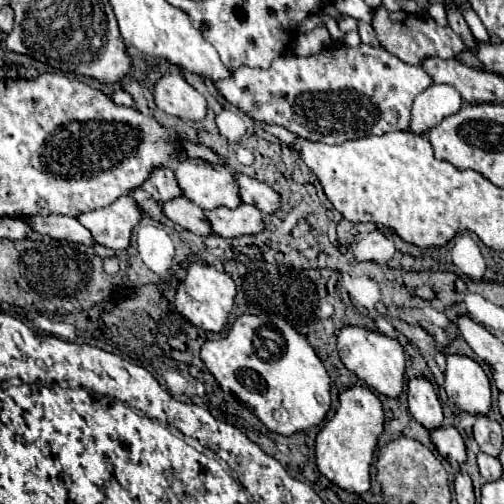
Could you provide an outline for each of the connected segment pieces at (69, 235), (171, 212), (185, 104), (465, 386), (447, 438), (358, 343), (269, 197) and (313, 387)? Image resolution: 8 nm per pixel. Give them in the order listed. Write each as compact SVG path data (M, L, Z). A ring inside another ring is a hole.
M29 216L23 218L25 224L31 226L33 232L39 232L43 236L51 236L55 240L67 240L77 244L93 244L89 230L85 230L75 218L69 216Z
M185 196L173 198L169 202L159 204L163 214L177 226L181 226L183 230L189 230L193 234L211 234L211 224L205 218L205 212L201 208L197 208L191 200L187 200Z
M165 74L155 84L153 96L161 110L181 120L201 122L207 114L205 98L191 84L187 84L181 74Z
M451 354L447 356L445 392L461 410L471 414L487 414L491 410L489 378L477 360Z
M441 426L441 428L431 430L431 442L435 444L437 452L449 462L463 464L467 460L463 438L455 426Z
M343 326L337 334L337 350L341 362L365 380L379 394L397 398L403 392L403 372L405 372L405 352L395 338L385 334L361 328L361 326Z
M235 174L235 184L239 188L241 202L259 208L263 214L271 214L279 208L279 194L273 192L267 184L243 174Z
M241 314L231 332L219 340L207 340L201 360L225 392L245 402L273 432L291 436L317 426L331 406L331 380L307 338L289 322L275 316Z

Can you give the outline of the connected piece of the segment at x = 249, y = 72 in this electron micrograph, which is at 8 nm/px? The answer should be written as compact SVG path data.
M337 44L321 50L315 56L279 56L277 60L273 60L273 68L269 70L243 66L231 70L229 78L215 82L217 90L227 98L227 102L231 102L251 118L279 124L297 136L323 144L341 144L345 140L355 140L371 134L381 136L393 130L409 130L411 104L415 96L431 84L433 78L421 66L405 64L385 48L371 44L361 44L357 48Z

